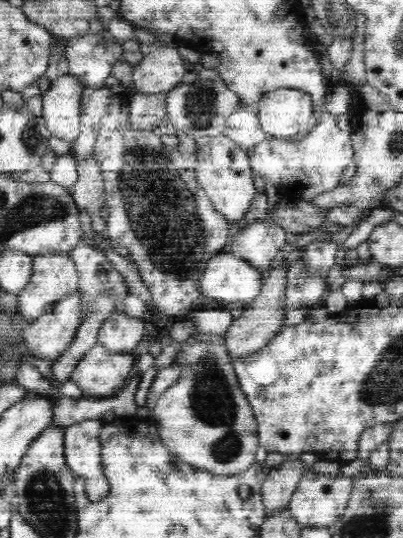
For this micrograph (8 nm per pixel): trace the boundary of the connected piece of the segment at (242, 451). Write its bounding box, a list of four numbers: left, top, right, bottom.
[151,342,260,475]

